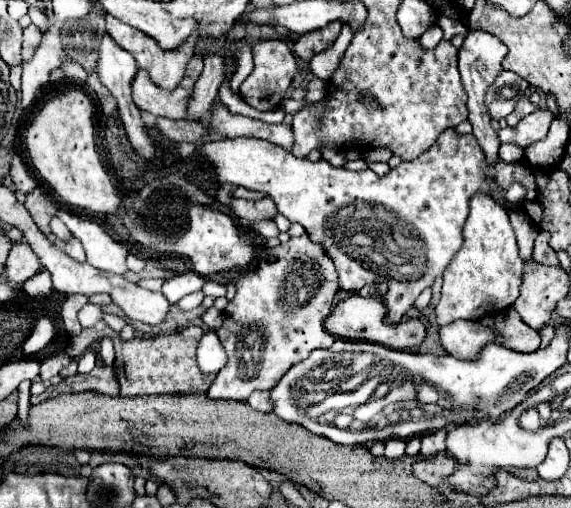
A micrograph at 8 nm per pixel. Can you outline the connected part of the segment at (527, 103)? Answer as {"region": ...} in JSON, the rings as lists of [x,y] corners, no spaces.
{"region":[[[523,96],[523,98],[517,102],[515,110],[513,110],[505,120],[507,120],[509,126],[515,126],[523,116],[527,116],[527,114],[531,114],[531,112],[535,112],[535,110],[537,110],[537,106],[529,100],[529,96]]]}

